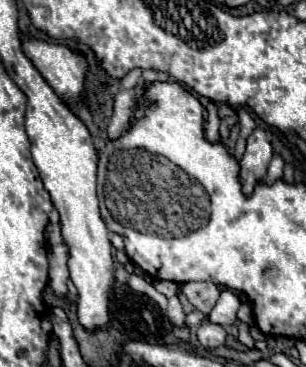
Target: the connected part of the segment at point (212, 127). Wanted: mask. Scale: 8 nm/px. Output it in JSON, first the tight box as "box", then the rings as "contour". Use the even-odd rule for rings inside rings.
{"box":[206,101,220,143],"contour":[[[210,101],[208,107],[206,107],[206,111],[208,111],[208,117],[206,117],[206,137],[216,143],[216,141],[220,139],[220,135],[218,135],[220,117],[218,117],[218,107],[216,107],[216,103]]]}

